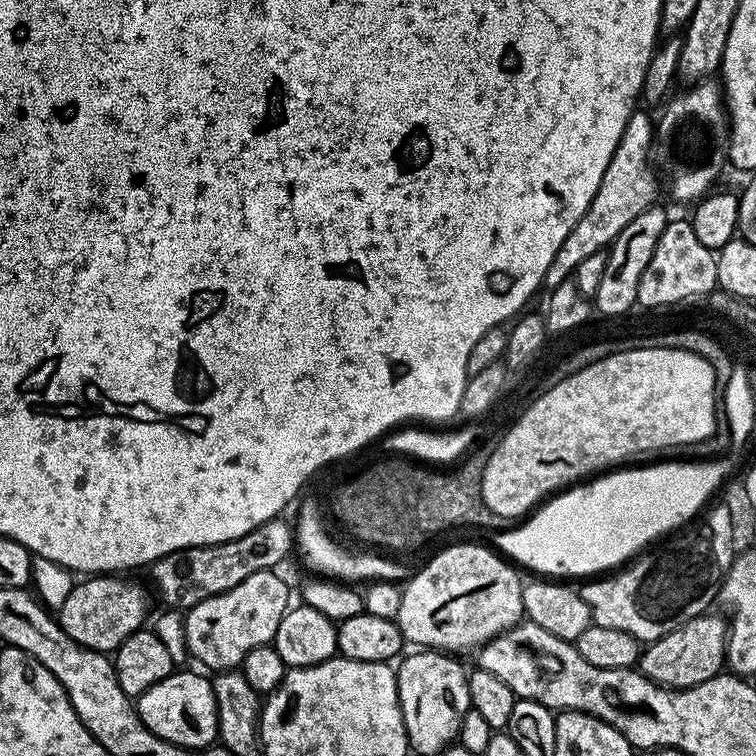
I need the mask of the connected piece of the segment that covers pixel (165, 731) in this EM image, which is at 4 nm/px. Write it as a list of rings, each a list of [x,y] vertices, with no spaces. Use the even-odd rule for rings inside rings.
[[[176,670],[172,675],[162,678],[150,690],[146,690],[140,696],[135,697],[136,713],[140,715],[140,721],[152,731],[158,738],[162,738],[171,744],[178,744],[181,748],[199,750],[215,745],[220,731],[218,730],[218,706],[214,698],[212,681],[206,675],[199,676],[196,672],[184,672],[188,670]]]

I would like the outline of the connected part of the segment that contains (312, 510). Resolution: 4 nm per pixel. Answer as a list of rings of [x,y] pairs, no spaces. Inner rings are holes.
[[[307,494],[303,495],[299,504],[298,510],[304,515],[298,515],[296,522],[294,521],[294,544],[297,553],[300,552],[300,558],[305,568],[312,571],[309,573],[329,579],[341,579],[343,583],[351,584],[362,584],[366,581],[371,582],[373,580],[386,580],[392,583],[399,583],[407,581],[411,577],[412,569],[410,570],[409,566],[402,562],[398,563],[394,561],[397,559],[376,552],[355,555],[352,552],[347,553],[344,549],[340,548],[326,533],[324,533],[322,522],[319,519],[322,506],[316,497],[307,496]],[[337,558],[345,560],[348,564],[354,562],[355,566],[361,569],[348,568],[345,572],[340,568],[336,569],[334,568],[334,562]]]

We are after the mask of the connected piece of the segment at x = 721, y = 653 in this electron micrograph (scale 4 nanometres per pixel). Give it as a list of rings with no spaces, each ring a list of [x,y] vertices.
[[[705,614],[690,618],[670,634],[651,641],[648,648],[639,653],[638,670],[647,680],[661,684],[663,688],[689,688],[698,686],[710,678],[721,675],[728,651],[729,621],[720,616]]]

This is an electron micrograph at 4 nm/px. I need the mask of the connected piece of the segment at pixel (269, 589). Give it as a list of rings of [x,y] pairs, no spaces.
[[[271,570],[250,574],[234,590],[206,598],[206,602],[187,609],[184,625],[189,657],[201,660],[211,670],[236,670],[250,650],[271,645],[276,639],[278,622],[282,622],[290,607],[288,584],[278,573]]]

